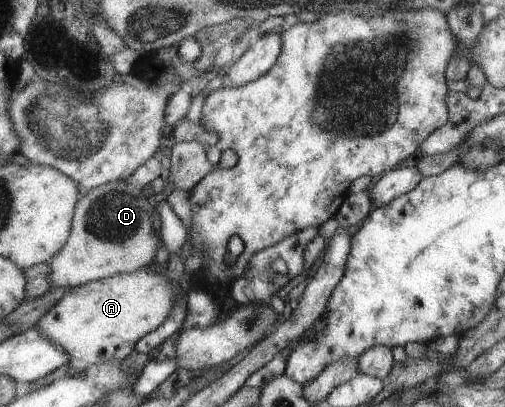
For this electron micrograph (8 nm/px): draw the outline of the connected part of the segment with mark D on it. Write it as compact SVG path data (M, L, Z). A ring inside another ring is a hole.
M113 180L88 189L83 197L75 201L67 241L47 263L50 287L69 289L116 273L134 272L146 266L153 266L153 256L160 246L160 241L152 220L153 204L141 195L140 188L123 180Z

